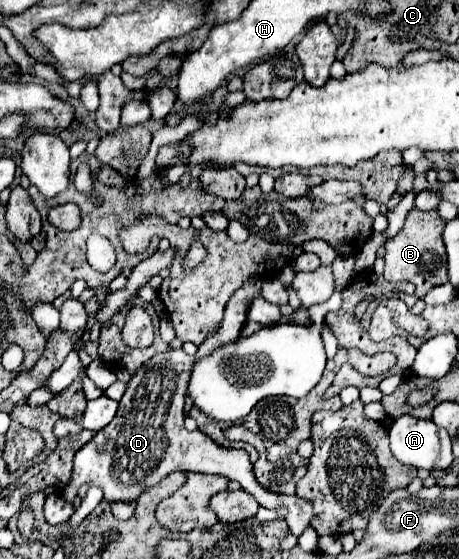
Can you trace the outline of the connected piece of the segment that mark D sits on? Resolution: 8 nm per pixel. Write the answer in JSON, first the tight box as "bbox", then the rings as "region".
{"bbox":[65,278,313,536],"region":[[[261,278],[245,280],[245,284],[231,296],[225,318],[217,332],[209,334],[209,338],[201,344],[199,352],[195,356],[187,356],[183,350],[167,350],[163,354],[155,354],[149,362],[145,362],[129,380],[129,386],[119,402],[117,418],[105,426],[105,430],[99,430],[77,454],[73,462],[73,474],[69,480],[69,486],[65,488],[65,498],[75,498],[75,492],[81,484],[99,486],[103,490],[105,502],[135,502],[141,492],[145,492],[149,486],[155,486],[163,476],[167,476],[173,470],[191,470],[201,474],[215,474],[225,476],[229,480],[235,480],[241,484],[241,488],[257,498],[257,502],[263,508],[279,510],[285,508],[287,516],[285,522],[289,530],[295,536],[301,536],[311,518],[313,518],[313,506],[301,496],[287,496],[287,494],[273,494],[271,490],[265,490],[255,480],[253,464],[249,462],[249,454],[241,448],[225,448],[215,444],[207,434],[195,430],[189,432],[183,426],[183,404],[189,388],[189,372],[193,370],[193,362],[201,358],[203,354],[209,354],[209,350],[215,350],[217,346],[233,342],[245,320],[249,304],[255,296],[261,292]]]}

